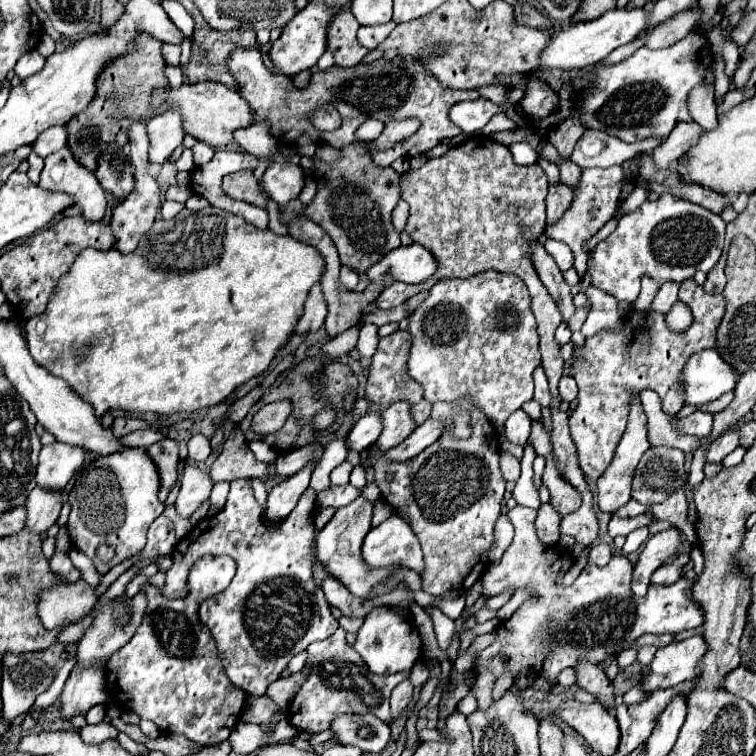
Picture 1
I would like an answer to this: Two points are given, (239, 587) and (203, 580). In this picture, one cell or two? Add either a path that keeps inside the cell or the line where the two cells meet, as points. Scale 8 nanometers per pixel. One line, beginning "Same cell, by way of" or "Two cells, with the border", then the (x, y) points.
Two cells, with the border (230, 558), (236, 562), (237, 566), (235, 576), (232, 578), (230, 585), (224, 591), (206, 598), (199, 605), (199, 608)

